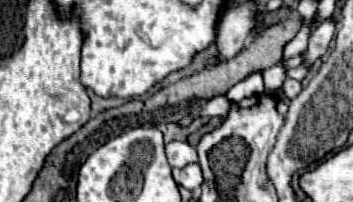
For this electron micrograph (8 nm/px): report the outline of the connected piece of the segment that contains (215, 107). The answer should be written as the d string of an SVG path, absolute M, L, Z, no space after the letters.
M217 96L210 100L204 107L196 112L192 112L188 116L184 117L178 122L179 125L185 127L188 126L193 119L201 116L215 117L219 116L224 118L230 107L230 101L226 96Z

